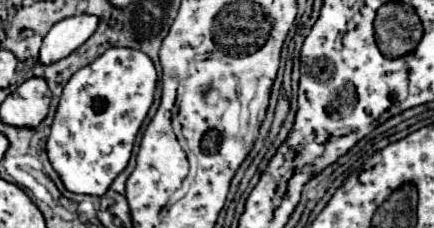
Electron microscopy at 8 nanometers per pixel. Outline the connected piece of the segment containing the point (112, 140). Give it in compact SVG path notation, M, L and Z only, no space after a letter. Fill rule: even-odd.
M109 48L95 62L87 64L85 68L77 70L71 76L71 80L63 88L61 102L51 126L51 134L47 138L47 156L53 168L57 170L57 174L61 176L67 190L77 194L93 194L93 196L103 196L107 192L111 182L117 178L117 174L125 170L131 158L135 136L149 112L149 100L147 100L149 90L151 90L151 102L153 102L155 88L157 88L157 70L151 58L143 54L141 50L133 50L133 48ZM97 98L105 102L105 108L101 112L93 108Z

